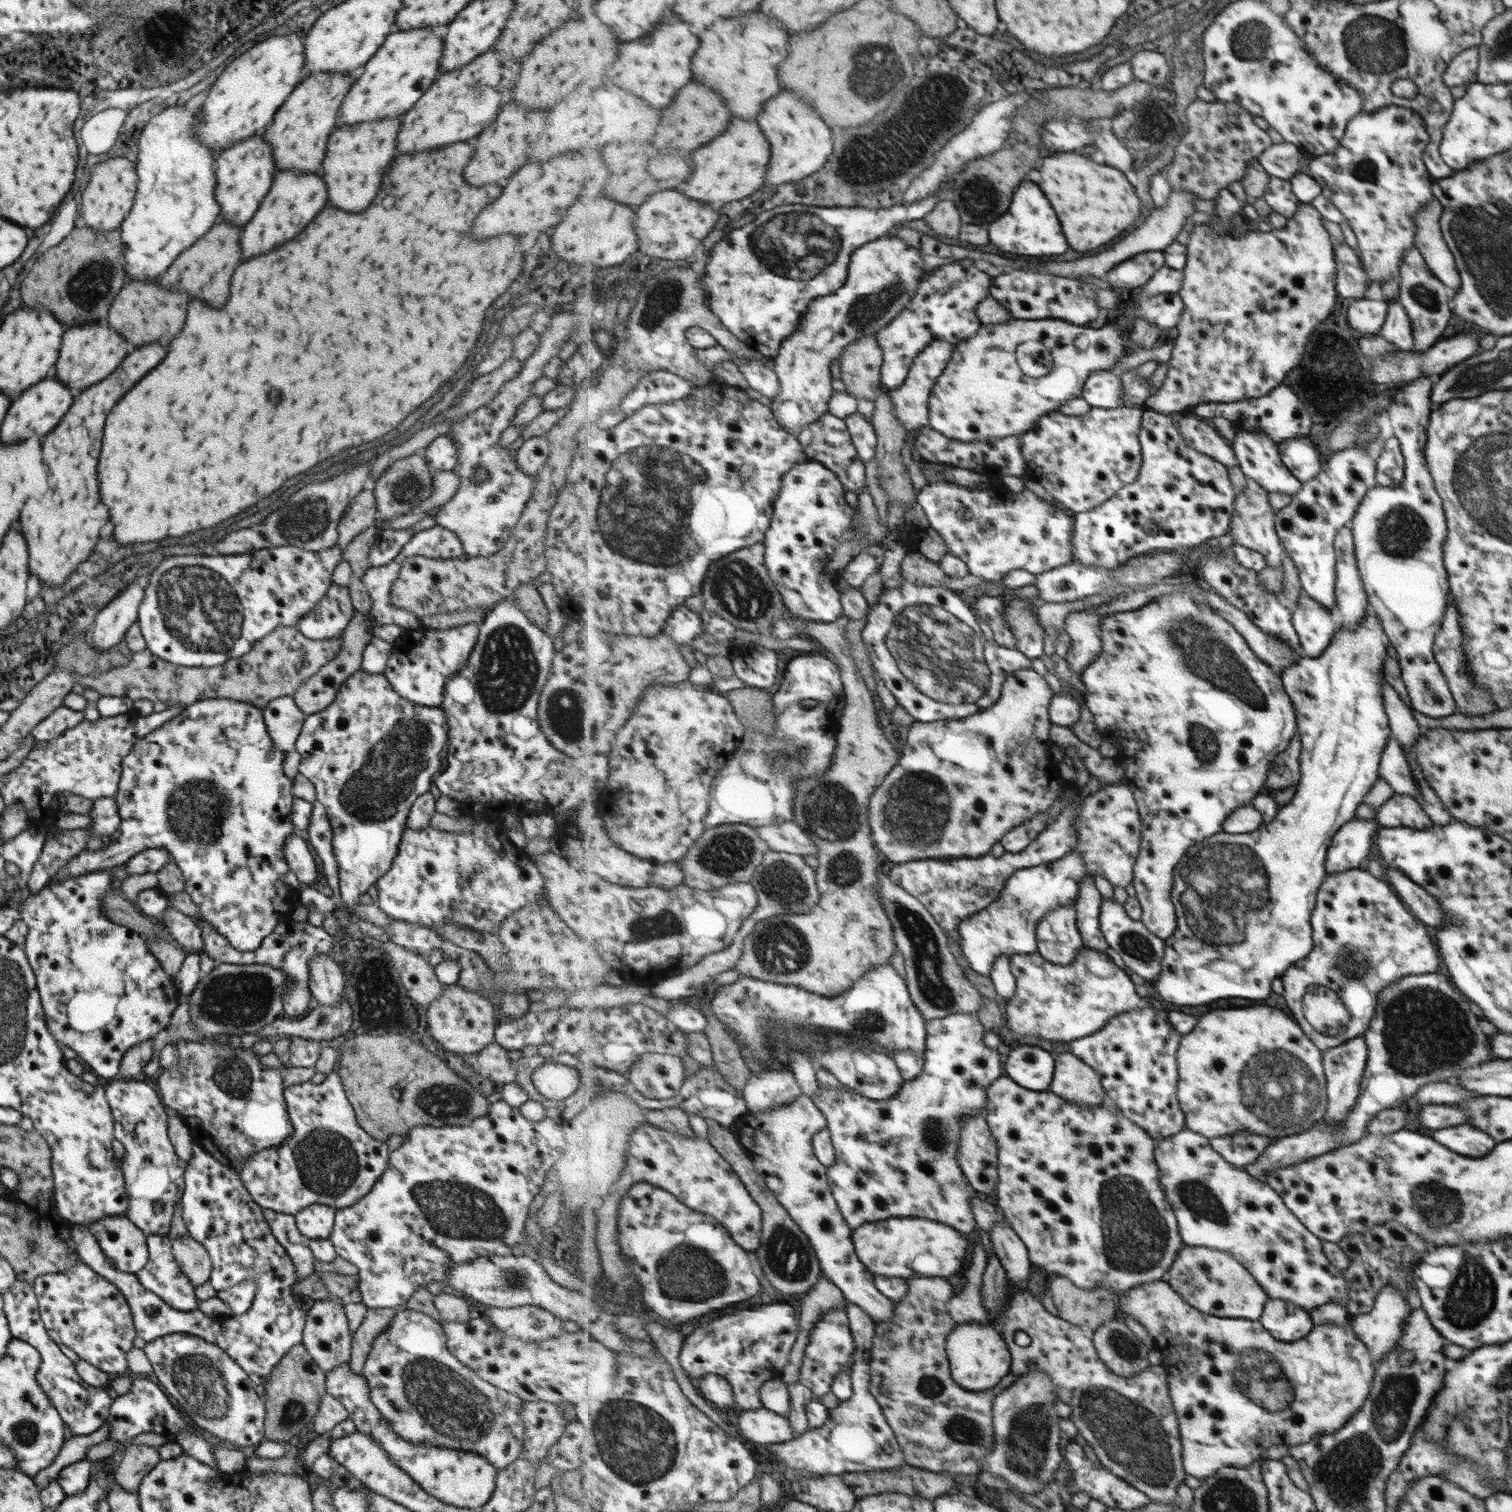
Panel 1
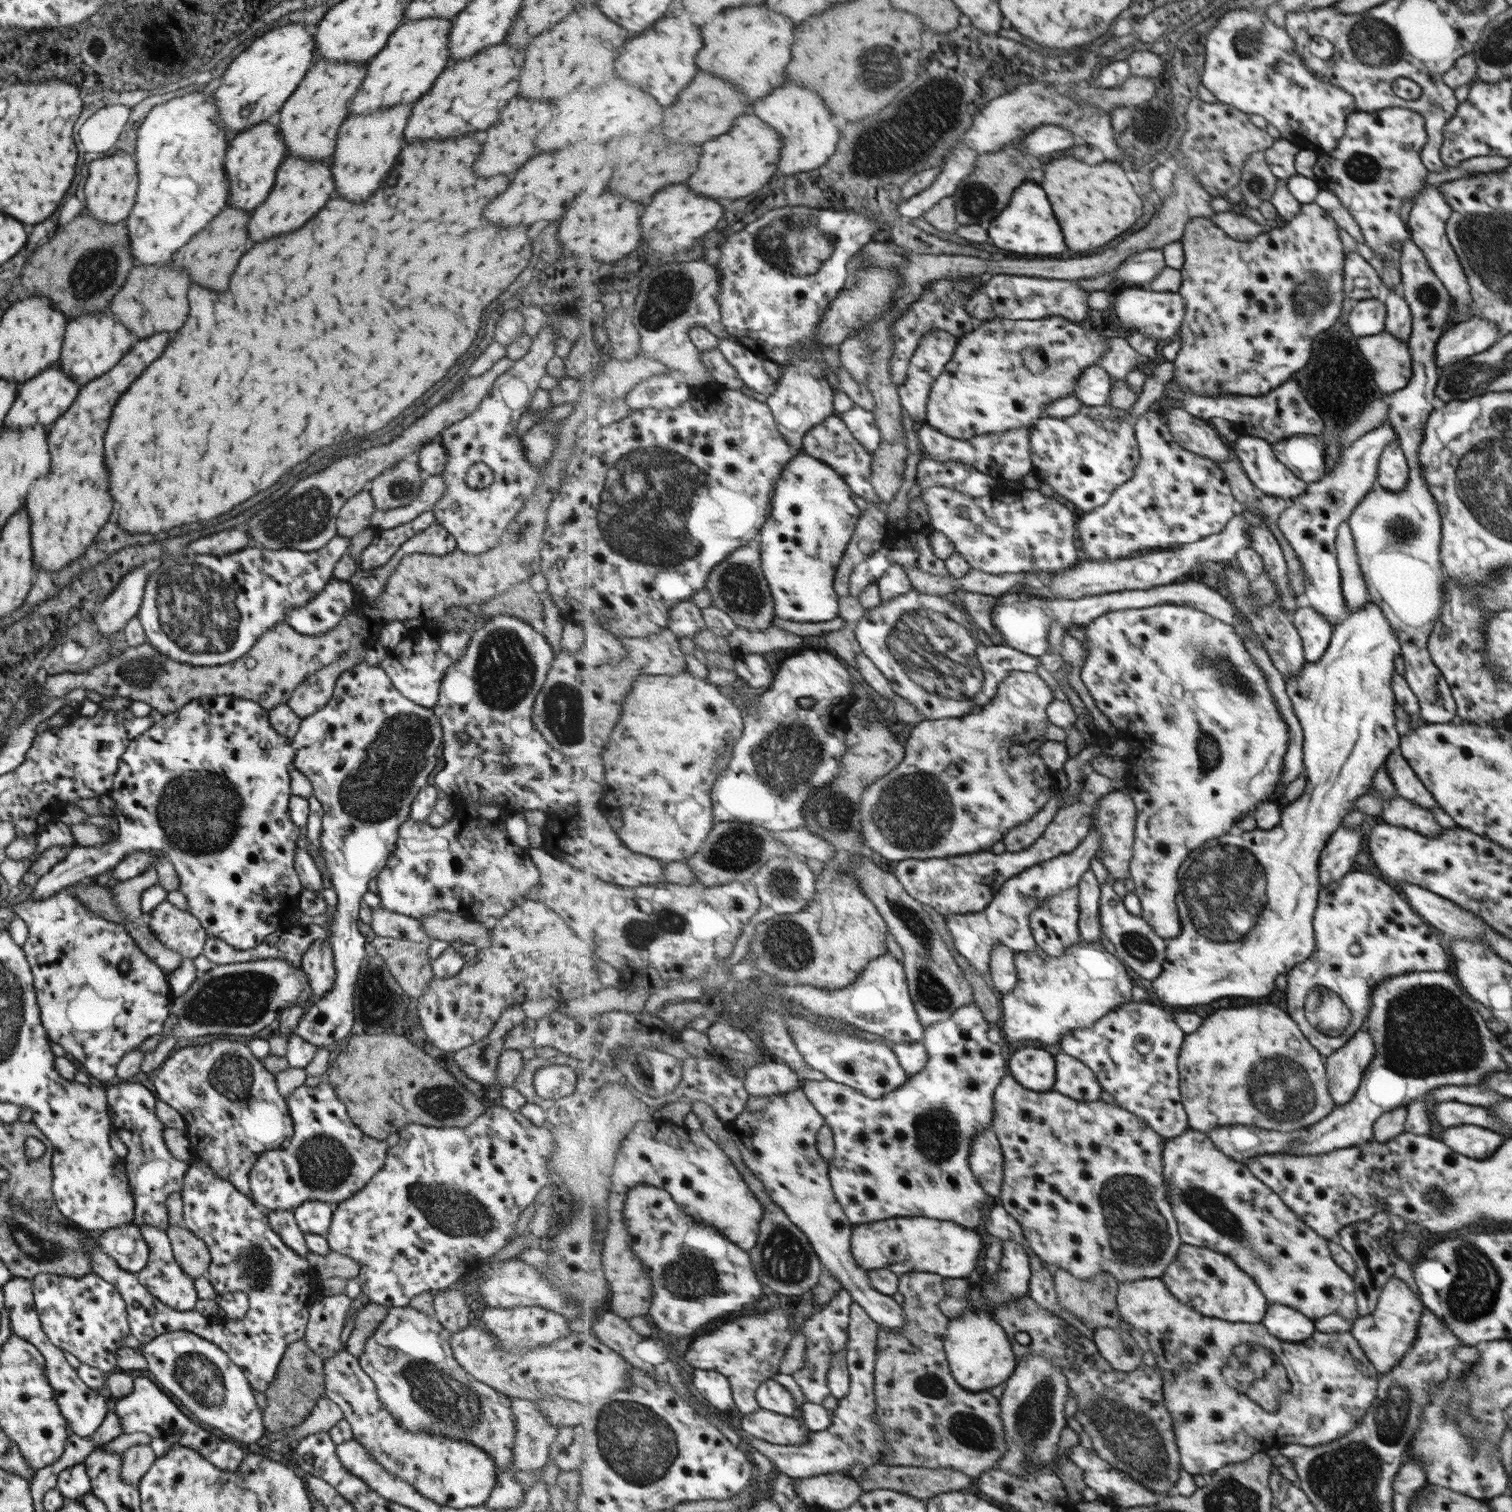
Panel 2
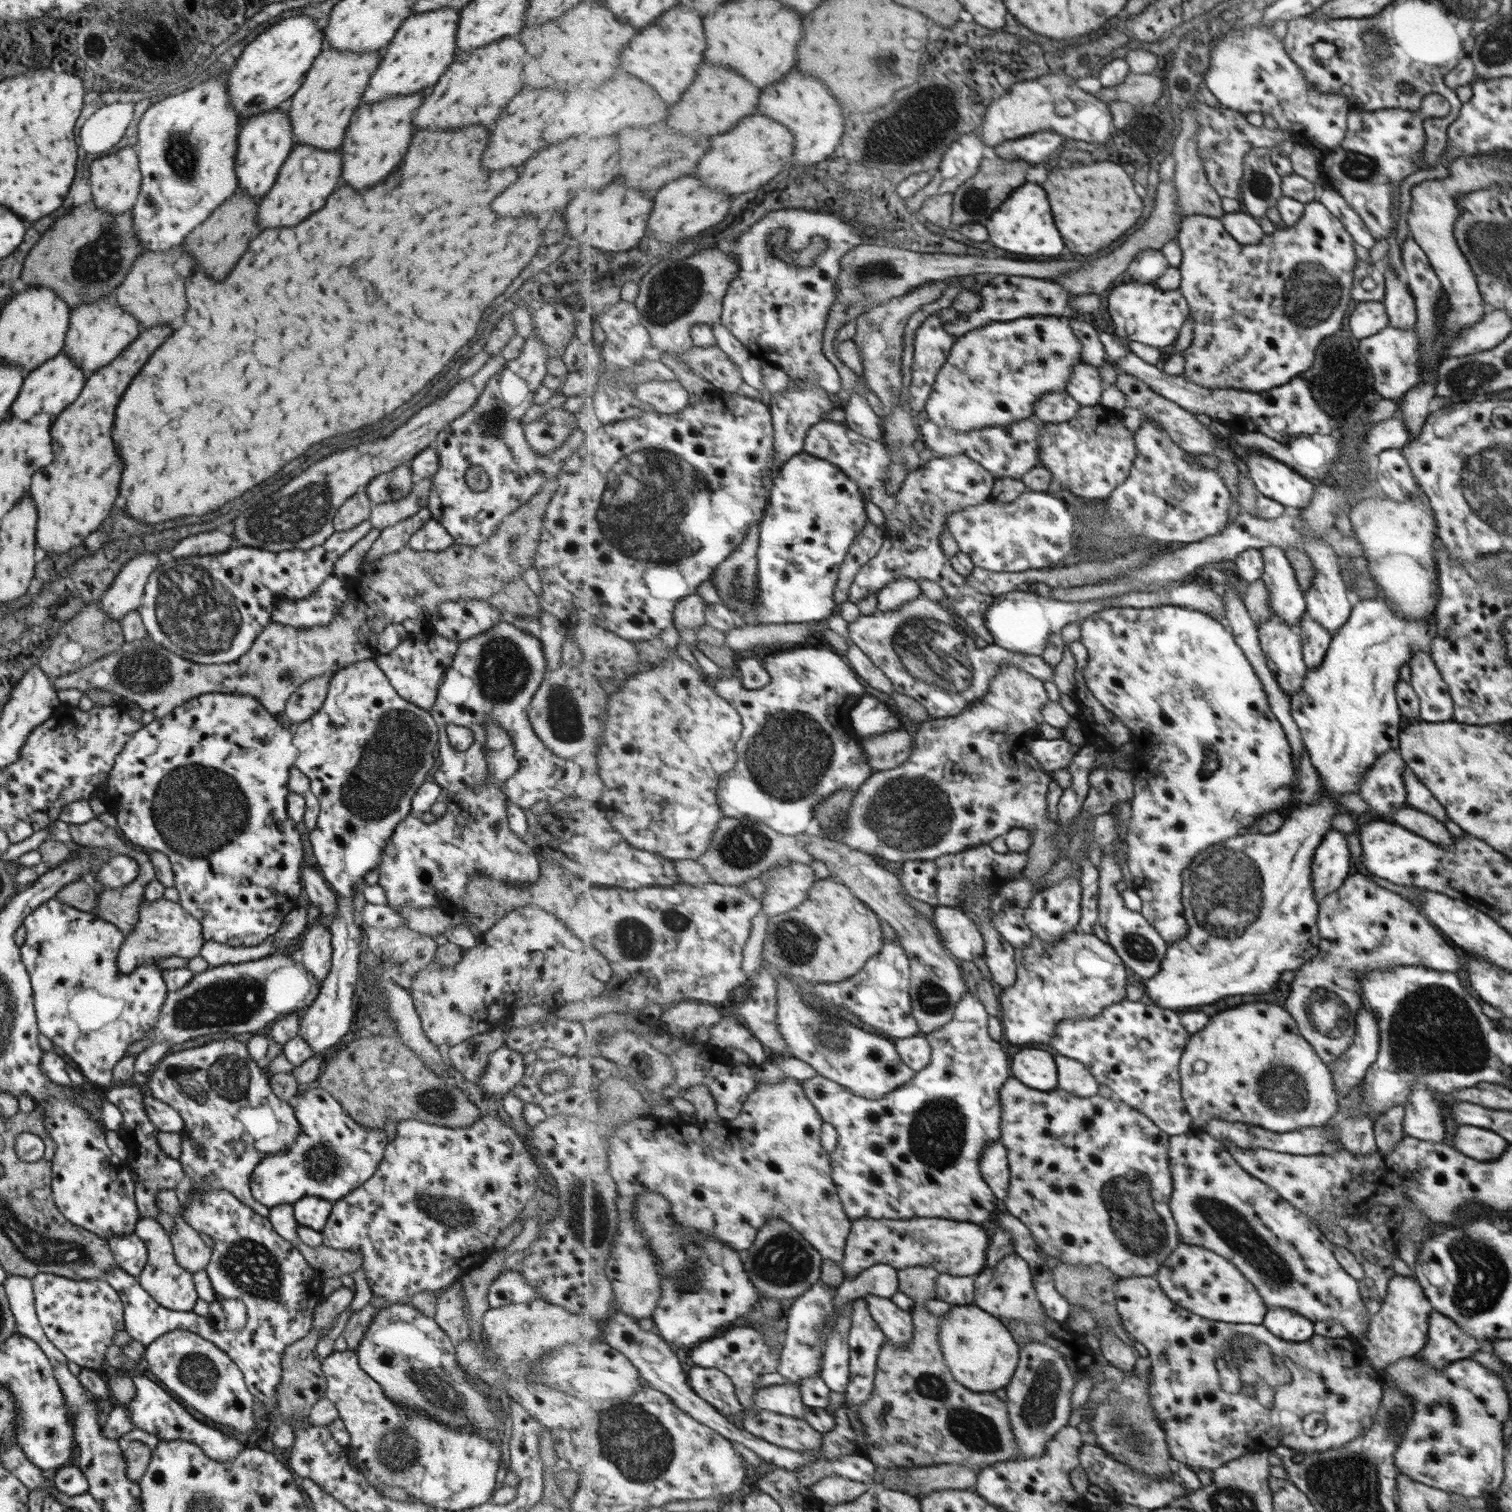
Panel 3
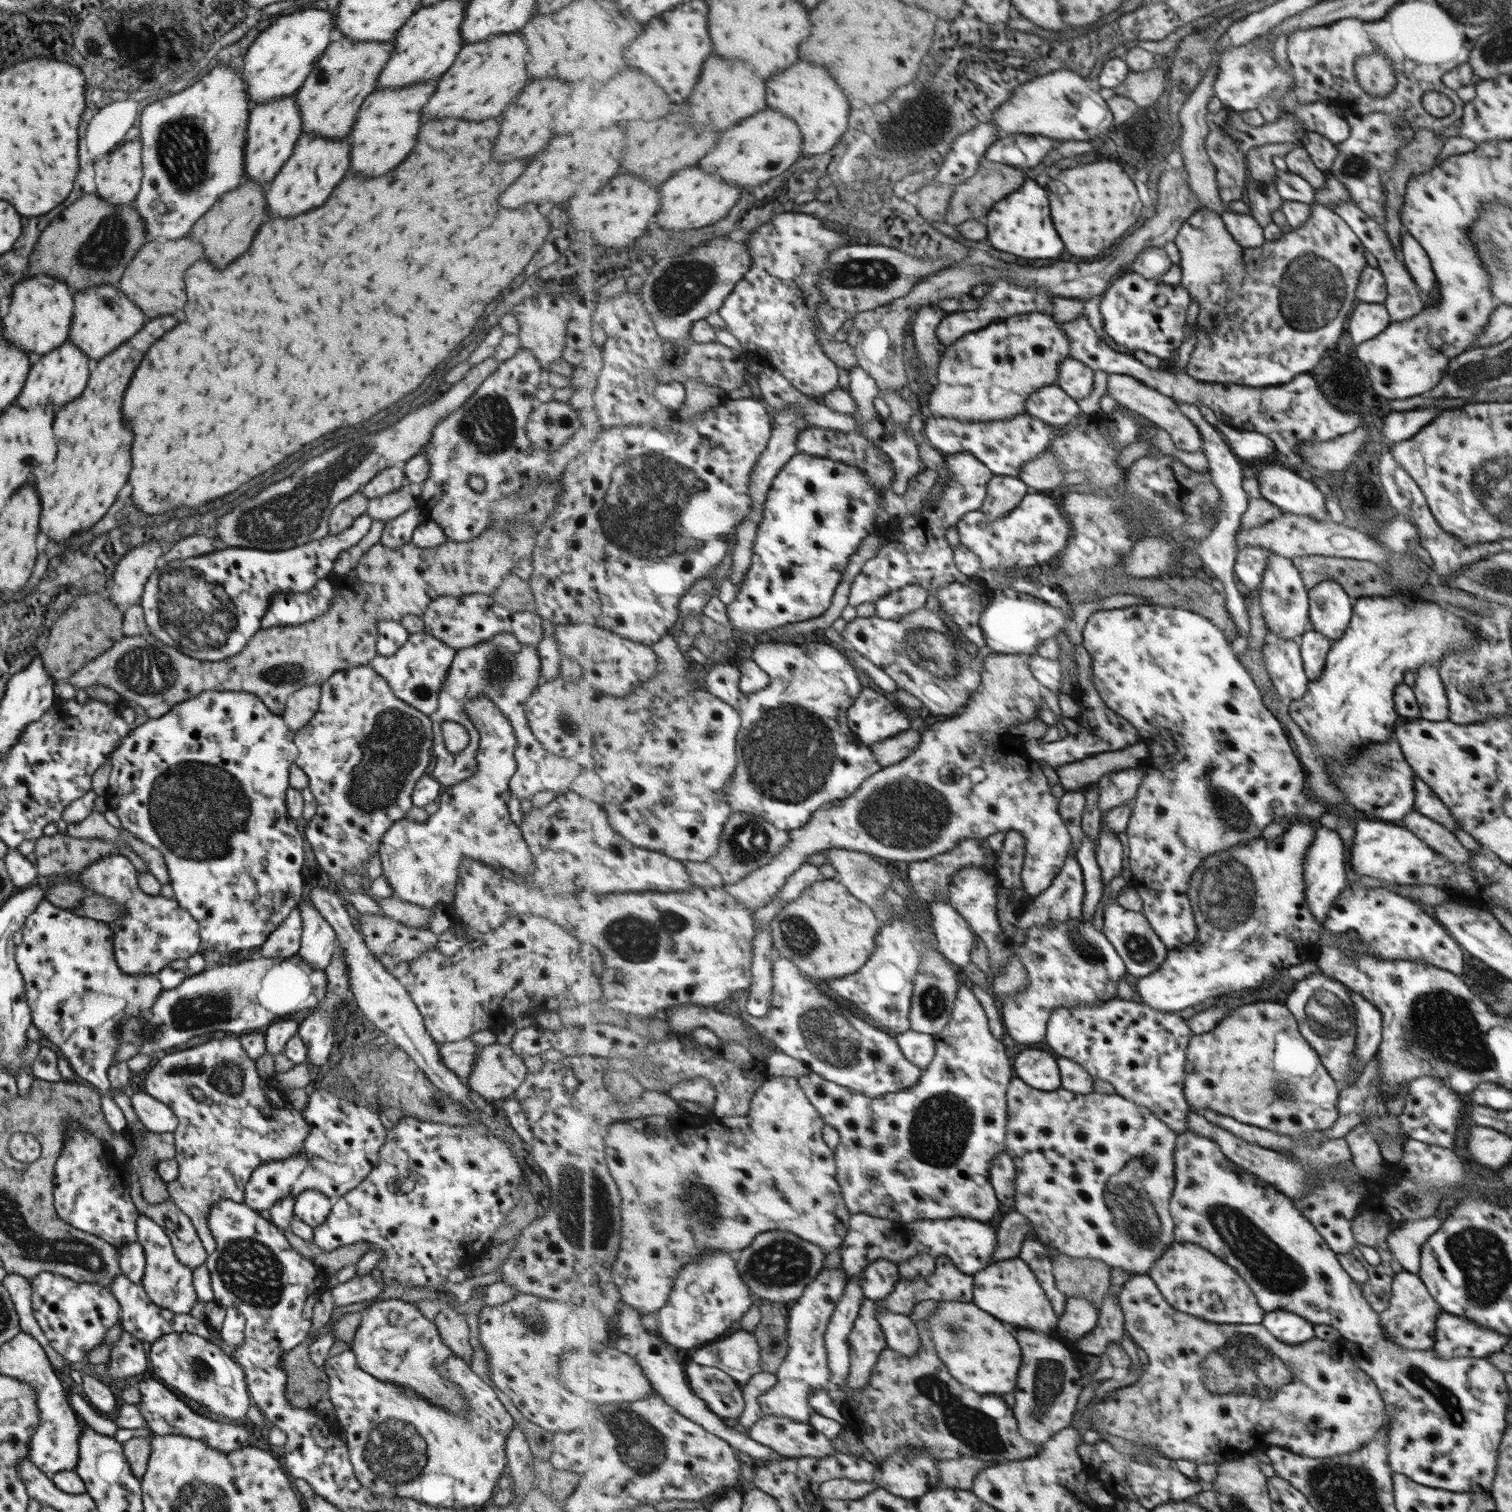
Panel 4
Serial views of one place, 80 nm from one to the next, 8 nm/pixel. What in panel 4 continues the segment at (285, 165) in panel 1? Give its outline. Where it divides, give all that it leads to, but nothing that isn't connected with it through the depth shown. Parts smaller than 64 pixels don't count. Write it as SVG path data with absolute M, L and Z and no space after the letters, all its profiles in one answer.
M334 33L311 72L296 90L295 105L300 112L301 134L326 139L347 138L363 99L376 88L380 70L389 60L392 48L393 40L352 41L339 33Z

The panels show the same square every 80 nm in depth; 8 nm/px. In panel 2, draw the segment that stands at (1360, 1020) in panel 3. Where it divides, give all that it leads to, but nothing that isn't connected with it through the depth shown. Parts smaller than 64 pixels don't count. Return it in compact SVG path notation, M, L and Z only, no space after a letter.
M1364 1023L1342 1048L1327 1056L1329 1091L1336 1104L1335 1108L1350 1101L1357 1092L1375 1052L1375 1043Z

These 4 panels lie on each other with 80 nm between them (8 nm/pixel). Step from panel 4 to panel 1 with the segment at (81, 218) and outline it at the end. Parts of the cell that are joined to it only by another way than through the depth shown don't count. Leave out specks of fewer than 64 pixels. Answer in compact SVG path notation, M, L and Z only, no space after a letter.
M87 225L74 226L61 242L45 249L21 277L21 305L61 306L61 324L65 322L67 327L105 320L110 302L127 279L122 247L120 227L100 233Z

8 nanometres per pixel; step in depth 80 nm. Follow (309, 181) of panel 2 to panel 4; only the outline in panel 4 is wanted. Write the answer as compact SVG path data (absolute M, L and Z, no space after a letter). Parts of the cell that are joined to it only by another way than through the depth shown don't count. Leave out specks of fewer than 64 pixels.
M301 134L291 156L283 163L274 178L266 186L265 198L271 216L293 216L315 206L321 206L333 186L343 178L349 168L350 142L345 139L326 139Z

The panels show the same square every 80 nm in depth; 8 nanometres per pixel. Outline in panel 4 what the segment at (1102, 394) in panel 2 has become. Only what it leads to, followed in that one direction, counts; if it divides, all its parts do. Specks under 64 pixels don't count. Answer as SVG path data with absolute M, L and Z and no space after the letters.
M1065 358L1060 364L1058 386L1075 400L1085 399L1095 390L1096 372L1075 358Z

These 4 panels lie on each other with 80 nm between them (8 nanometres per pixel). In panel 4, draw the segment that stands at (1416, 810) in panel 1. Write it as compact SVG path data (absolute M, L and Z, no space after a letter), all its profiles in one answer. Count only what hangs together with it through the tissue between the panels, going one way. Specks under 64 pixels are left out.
M1417 811L1407 814L1399 823L1413 835L1418 836L1431 850L1439 852L1445 859L1457 865L1469 865L1469 851L1443 826L1419 814Z

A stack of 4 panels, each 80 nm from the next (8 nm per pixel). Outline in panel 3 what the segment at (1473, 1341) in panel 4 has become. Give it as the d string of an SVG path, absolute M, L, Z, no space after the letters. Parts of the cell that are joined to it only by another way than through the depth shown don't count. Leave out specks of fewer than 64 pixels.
M1432 1312L1429 1318L1429 1337L1426 1346L1415 1356L1422 1365L1443 1369L1450 1362L1467 1359L1478 1351L1488 1349L1491 1341L1469 1338L1455 1322L1439 1312Z

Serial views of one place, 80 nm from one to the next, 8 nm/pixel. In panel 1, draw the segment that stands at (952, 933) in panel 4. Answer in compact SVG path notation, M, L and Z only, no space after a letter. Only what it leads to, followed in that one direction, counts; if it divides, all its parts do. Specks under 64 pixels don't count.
M1075 850L1053 864L1025 868L1010 876L1001 898L995 904L966 918L959 926L959 935L962 936L960 945L972 970L989 977L997 957L1007 955L1011 958L1013 955L1037 951L1036 934L1039 922L1047 912L1077 900L1085 873L1085 858L1081 852Z

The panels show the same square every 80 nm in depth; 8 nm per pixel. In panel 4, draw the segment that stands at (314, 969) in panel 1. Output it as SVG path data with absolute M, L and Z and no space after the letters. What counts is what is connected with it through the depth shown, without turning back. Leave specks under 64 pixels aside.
M309 898L299 900L296 909L303 923L297 954L310 967L324 970L336 950L335 933Z

